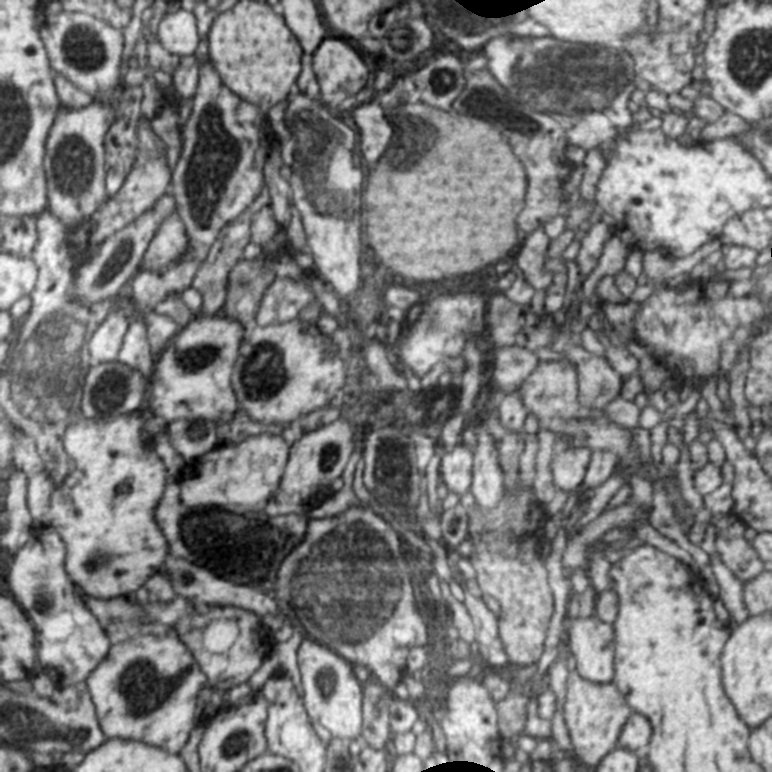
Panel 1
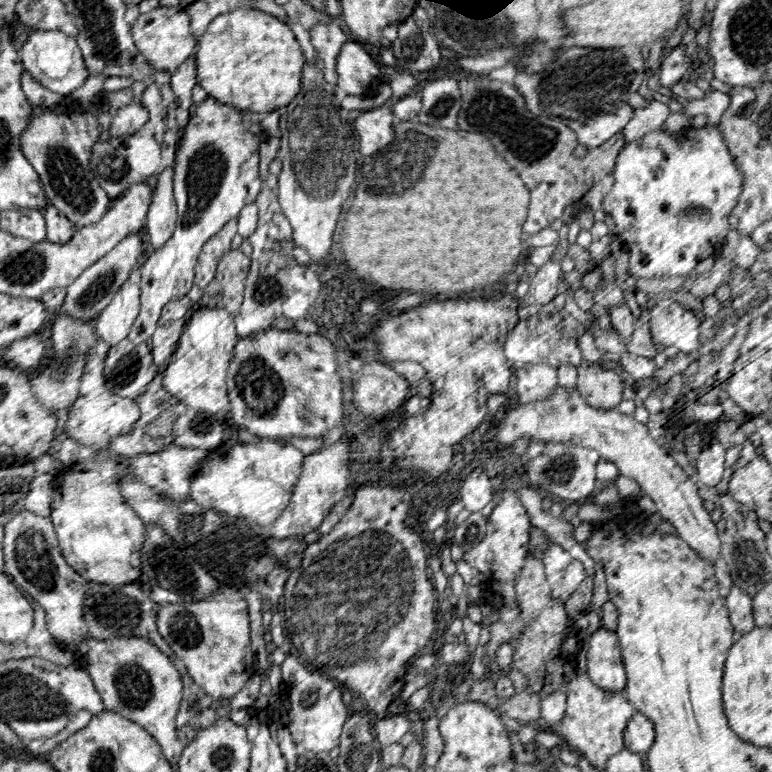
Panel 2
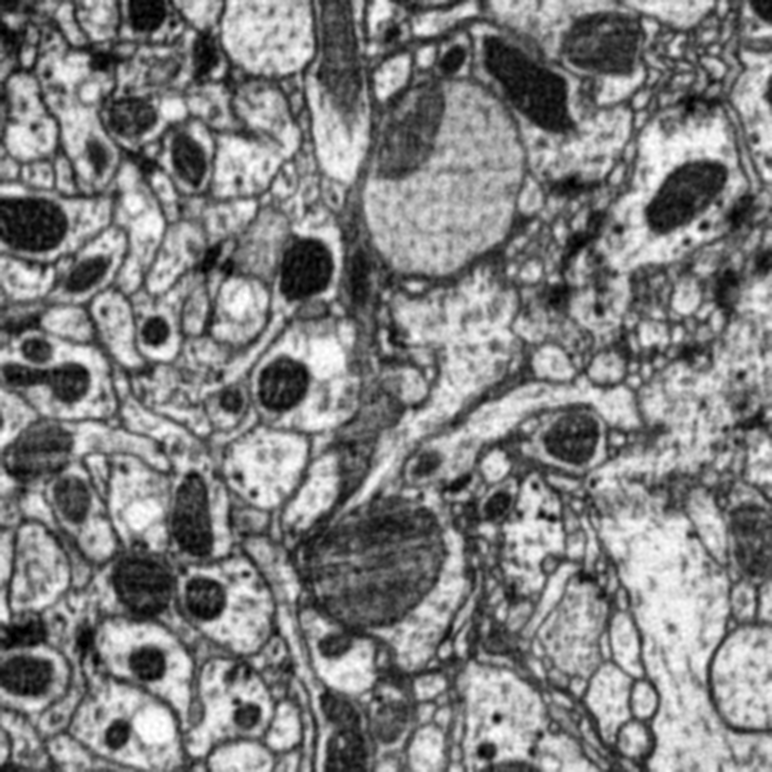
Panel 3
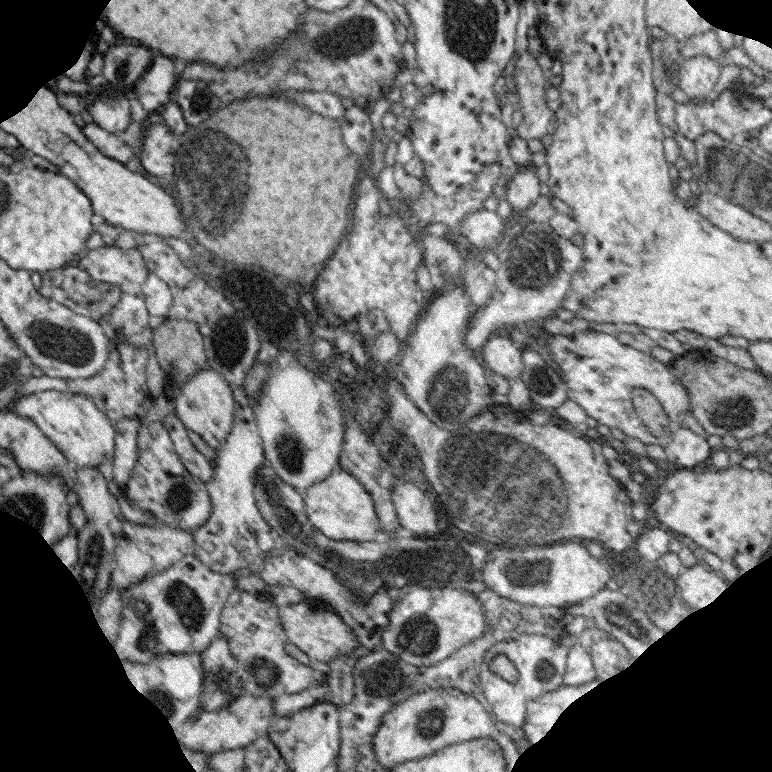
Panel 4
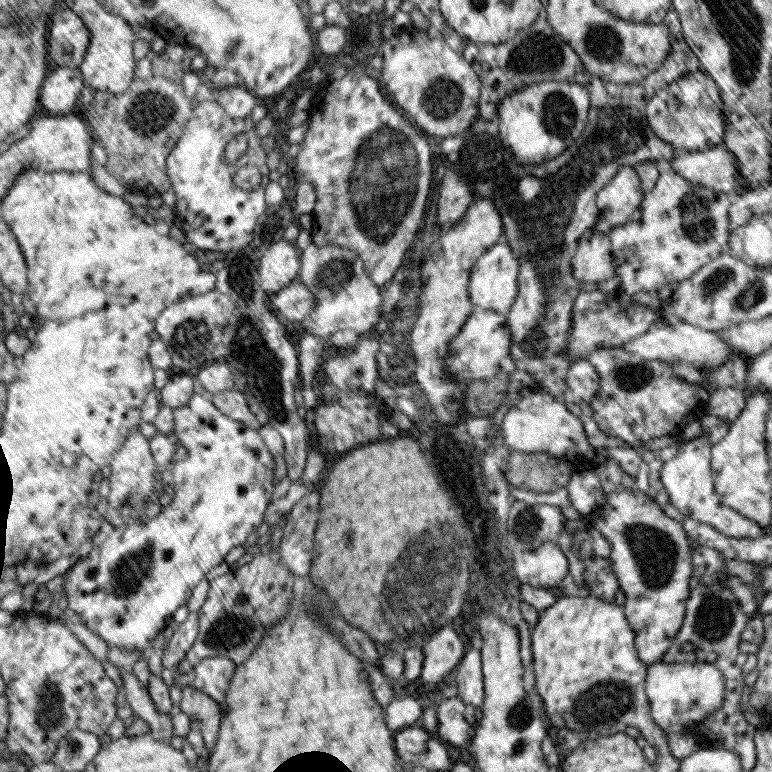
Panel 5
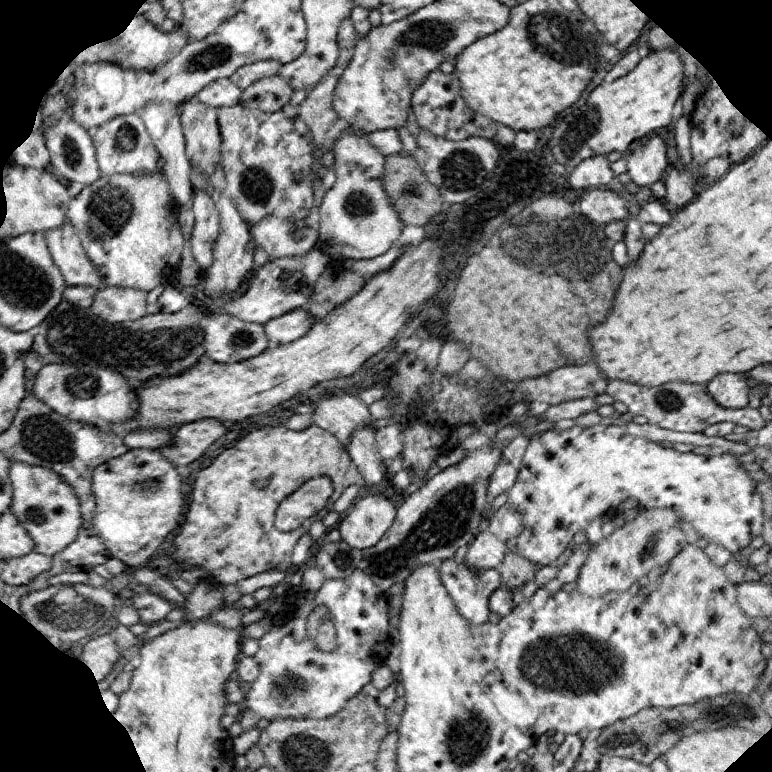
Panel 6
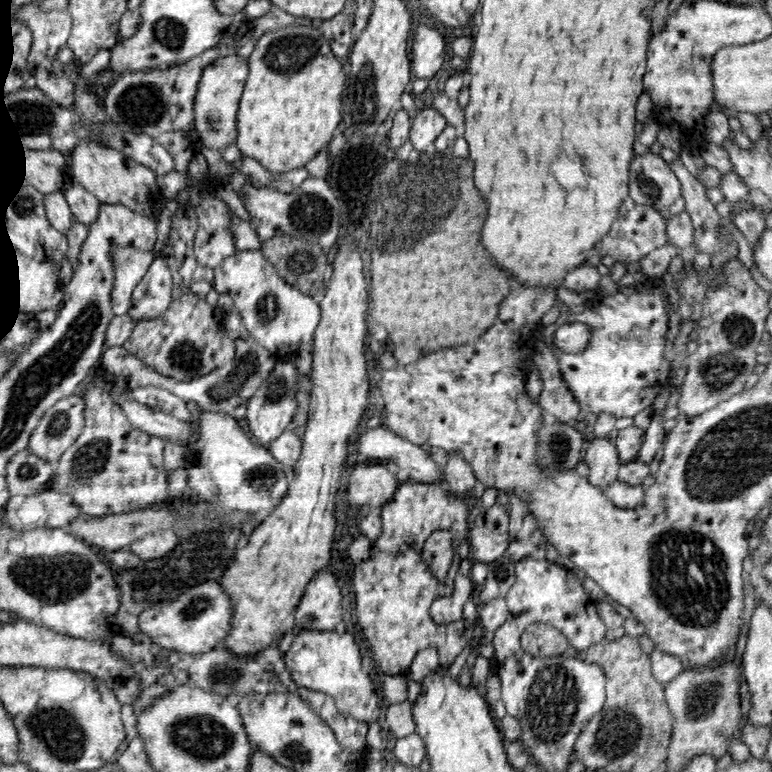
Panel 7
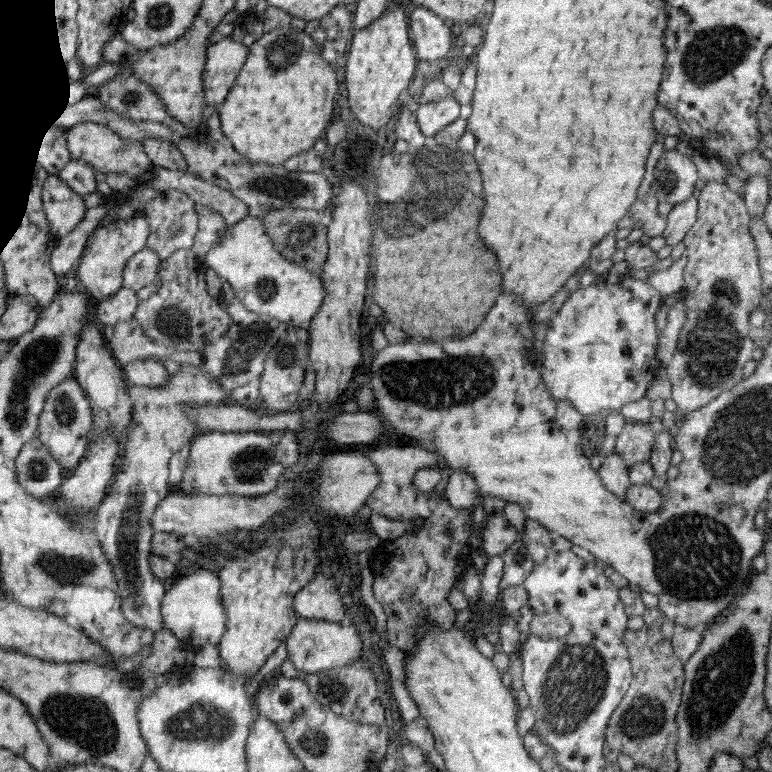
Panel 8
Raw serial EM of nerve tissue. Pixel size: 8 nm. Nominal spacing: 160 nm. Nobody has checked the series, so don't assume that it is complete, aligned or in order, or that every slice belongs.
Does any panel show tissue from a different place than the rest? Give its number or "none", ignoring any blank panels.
none

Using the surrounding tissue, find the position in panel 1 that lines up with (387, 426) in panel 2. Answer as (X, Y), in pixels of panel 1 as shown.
(375, 416)

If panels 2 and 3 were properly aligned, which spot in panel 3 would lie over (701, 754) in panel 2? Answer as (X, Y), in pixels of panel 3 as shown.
(695, 720)

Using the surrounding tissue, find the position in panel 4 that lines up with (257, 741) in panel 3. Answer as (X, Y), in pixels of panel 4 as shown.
(569, 688)

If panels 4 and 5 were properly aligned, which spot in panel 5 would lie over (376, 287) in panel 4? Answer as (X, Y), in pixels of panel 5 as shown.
(339, 397)

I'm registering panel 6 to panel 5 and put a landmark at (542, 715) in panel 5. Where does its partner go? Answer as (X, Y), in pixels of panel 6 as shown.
(596, 83)

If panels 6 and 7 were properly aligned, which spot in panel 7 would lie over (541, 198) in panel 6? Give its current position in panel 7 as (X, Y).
(381, 177)

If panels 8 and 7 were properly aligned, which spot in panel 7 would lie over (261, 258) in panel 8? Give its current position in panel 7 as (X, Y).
(262, 282)

